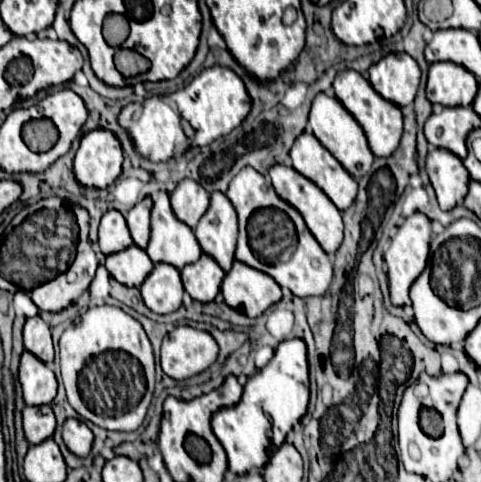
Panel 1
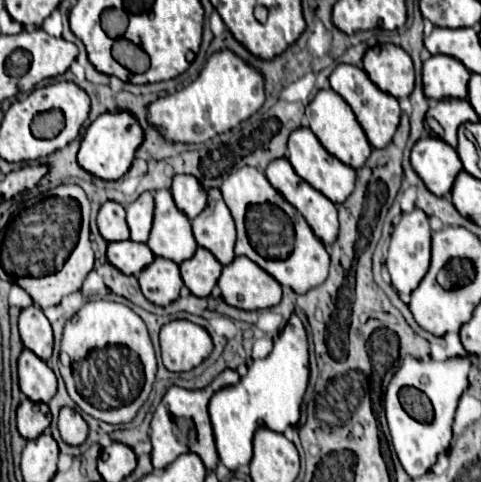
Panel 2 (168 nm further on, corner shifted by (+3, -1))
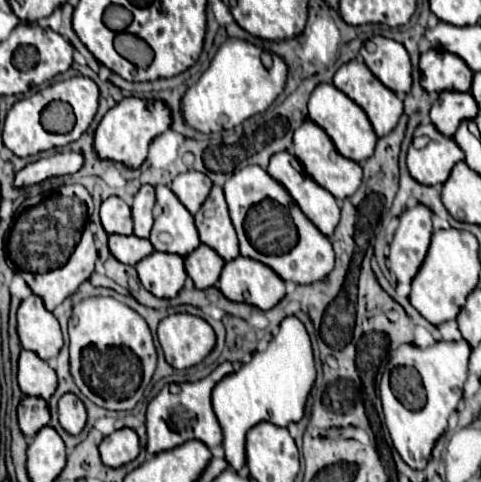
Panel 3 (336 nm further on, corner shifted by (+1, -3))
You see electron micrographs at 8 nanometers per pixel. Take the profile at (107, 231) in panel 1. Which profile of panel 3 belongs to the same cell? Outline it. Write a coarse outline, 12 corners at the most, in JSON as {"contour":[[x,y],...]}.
{"contour":[[108,197],[100,219],[108,235],[132,233],[130,207]]}

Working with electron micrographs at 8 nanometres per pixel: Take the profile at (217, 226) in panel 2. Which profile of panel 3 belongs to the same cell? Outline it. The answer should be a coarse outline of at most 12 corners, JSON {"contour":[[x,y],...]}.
{"contour":[[222,187],[194,219],[200,241],[224,261],[240,255]]}

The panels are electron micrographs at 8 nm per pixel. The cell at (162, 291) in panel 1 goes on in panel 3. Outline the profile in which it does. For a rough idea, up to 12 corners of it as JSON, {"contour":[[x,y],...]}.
{"contour":[[176,253],[136,263],[142,285],[156,297],[176,297],[186,281]]}

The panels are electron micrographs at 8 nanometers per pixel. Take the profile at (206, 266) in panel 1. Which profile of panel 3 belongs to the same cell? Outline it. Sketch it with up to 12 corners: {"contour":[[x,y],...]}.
{"contour":[[208,245],[184,257],[198,289],[212,287],[224,267]]}

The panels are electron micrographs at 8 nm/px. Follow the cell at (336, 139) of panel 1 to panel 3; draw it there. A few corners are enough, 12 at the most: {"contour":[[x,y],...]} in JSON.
{"contour":[[332,83],[316,85],[310,119],[352,161],[378,135],[362,107]]}

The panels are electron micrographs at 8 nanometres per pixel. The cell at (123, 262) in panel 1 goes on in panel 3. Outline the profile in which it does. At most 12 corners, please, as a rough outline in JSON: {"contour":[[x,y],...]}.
{"contour":[[110,235],[110,251],[118,261],[136,265],[154,247],[134,235]]}

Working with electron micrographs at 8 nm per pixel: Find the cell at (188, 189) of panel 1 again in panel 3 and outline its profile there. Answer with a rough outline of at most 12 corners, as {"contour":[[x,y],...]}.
{"contour":[[198,171],[170,185],[192,215],[206,201],[212,181]]}

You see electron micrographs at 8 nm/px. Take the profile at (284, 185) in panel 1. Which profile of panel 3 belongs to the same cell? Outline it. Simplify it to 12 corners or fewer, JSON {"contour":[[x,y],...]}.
{"contour":[[276,153],[268,171],[324,235],[340,221],[334,195],[294,155]]}

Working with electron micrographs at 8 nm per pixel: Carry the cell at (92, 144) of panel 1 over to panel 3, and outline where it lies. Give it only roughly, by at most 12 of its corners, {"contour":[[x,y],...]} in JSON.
{"contour":[[124,97],[100,121],[102,159],[140,167],[172,125],[164,101]]}

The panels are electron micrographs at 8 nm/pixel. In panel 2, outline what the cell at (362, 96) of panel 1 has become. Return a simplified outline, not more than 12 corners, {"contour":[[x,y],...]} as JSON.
{"contour":[[340,63],[330,87],[352,107],[372,147],[400,123],[396,97],[356,65]]}

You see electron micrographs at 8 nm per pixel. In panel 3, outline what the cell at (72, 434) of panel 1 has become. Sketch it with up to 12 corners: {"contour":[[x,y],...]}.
{"contour":[[74,393],[58,401],[58,417],[68,433],[86,425],[86,407]]}

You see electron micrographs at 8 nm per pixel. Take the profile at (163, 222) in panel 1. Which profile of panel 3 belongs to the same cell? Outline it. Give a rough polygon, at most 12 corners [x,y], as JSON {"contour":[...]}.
{"contour":[[156,185],[150,243],[182,257],[200,245],[194,217]]}

